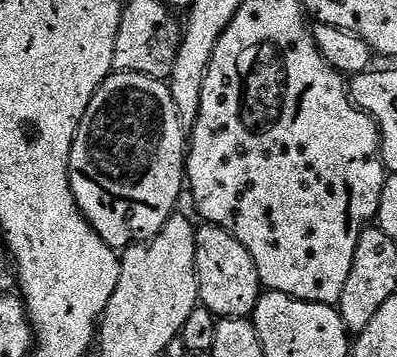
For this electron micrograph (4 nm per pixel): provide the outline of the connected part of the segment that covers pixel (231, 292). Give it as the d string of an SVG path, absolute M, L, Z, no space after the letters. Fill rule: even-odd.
M203 223L195 233L195 268L199 282L199 302L219 319L245 319L254 316L261 294L257 265L249 257L249 249L225 229Z

